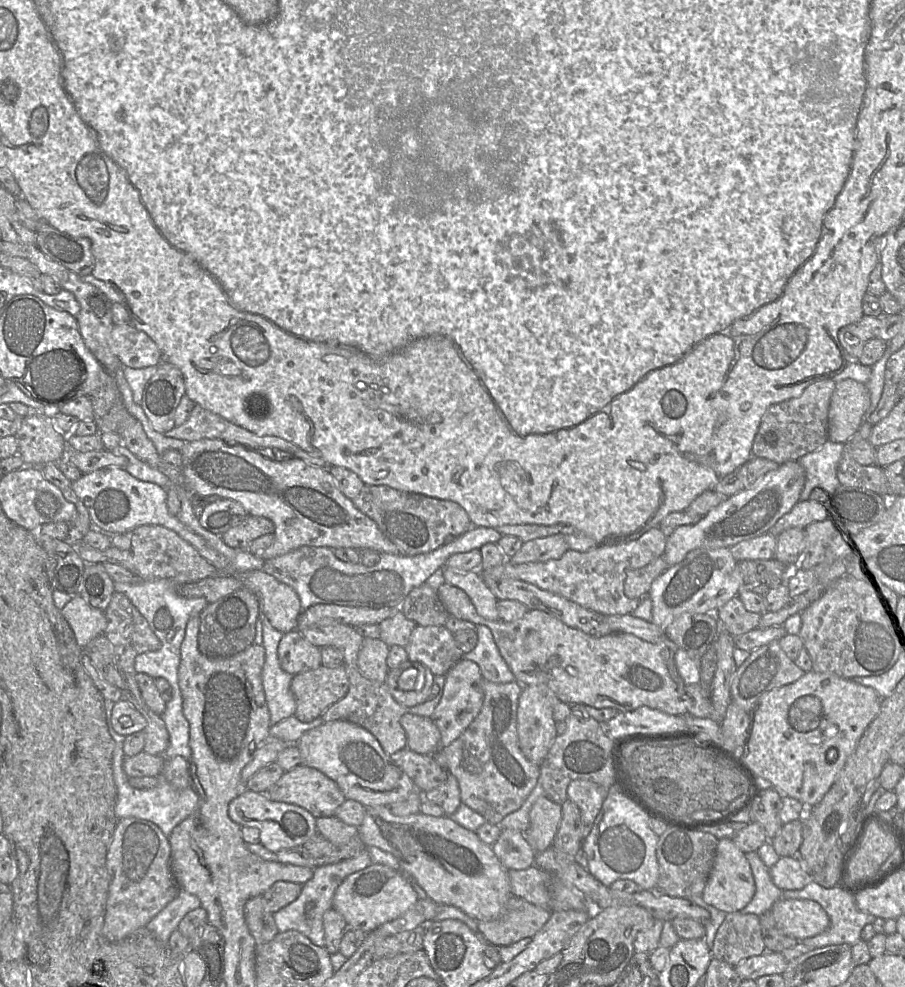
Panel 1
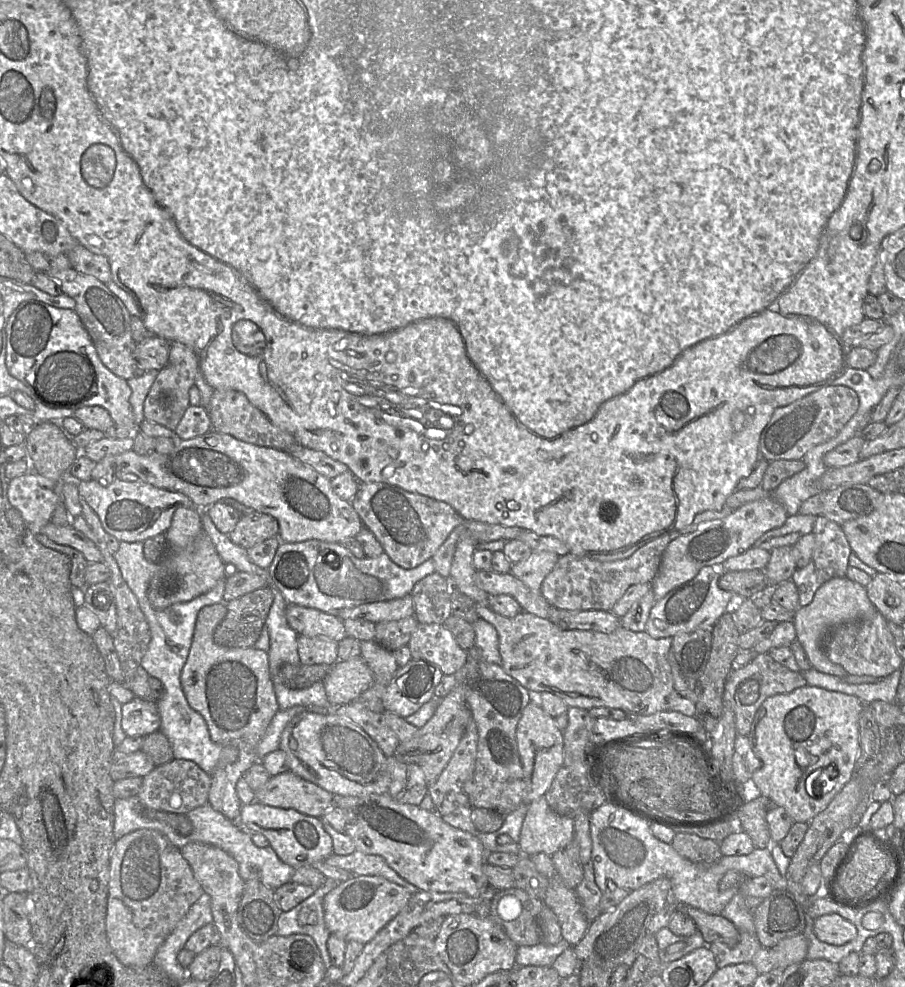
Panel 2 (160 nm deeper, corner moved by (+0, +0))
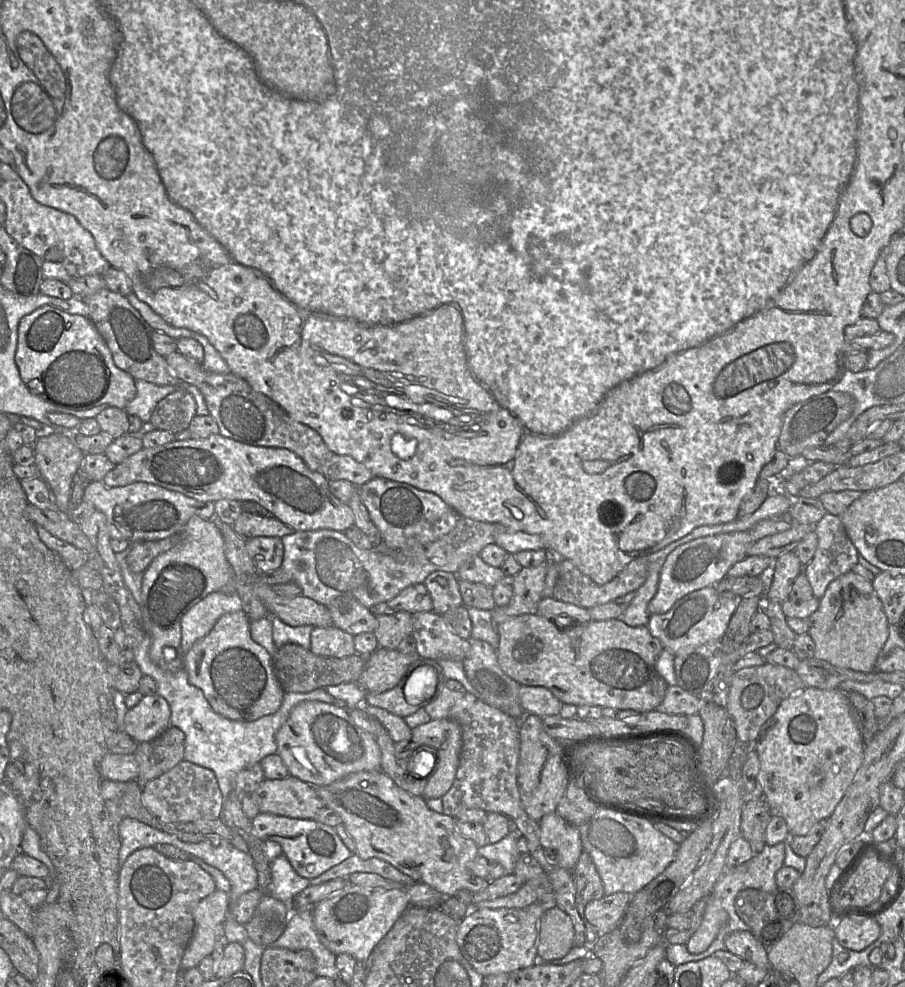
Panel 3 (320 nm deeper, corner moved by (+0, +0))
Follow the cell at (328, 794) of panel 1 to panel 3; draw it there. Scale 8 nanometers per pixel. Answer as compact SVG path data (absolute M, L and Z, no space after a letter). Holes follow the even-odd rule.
M291 775L281 780L264 779L251 797L260 812L294 819L313 819L317 812L325 807L315 787Z

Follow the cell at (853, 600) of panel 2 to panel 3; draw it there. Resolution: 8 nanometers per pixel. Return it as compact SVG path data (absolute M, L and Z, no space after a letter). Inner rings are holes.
M852 571L839 576L828 585L809 621L808 634L815 643L816 659L863 673L875 670L889 636L889 623L872 581Z

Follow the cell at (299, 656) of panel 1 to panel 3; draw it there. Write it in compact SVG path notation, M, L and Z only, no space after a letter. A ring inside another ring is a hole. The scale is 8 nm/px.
M334 625L315 626L310 640L310 651L319 656L343 658L355 654L354 636Z

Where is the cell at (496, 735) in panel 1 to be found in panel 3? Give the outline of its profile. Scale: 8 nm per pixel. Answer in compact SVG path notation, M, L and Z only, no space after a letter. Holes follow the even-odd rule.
M482 640L470 641L470 650L462 662L465 674L477 691L478 698L520 721L528 714L520 705L521 684L502 671L496 648Z

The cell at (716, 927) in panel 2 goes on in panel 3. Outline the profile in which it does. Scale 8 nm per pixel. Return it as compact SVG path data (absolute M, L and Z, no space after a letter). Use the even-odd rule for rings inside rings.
M751 931L732 932L725 937L724 943L727 951L744 961L772 971L767 957L767 948L754 937Z

